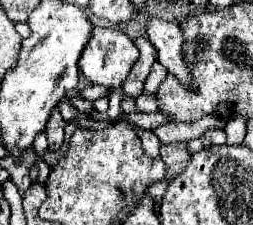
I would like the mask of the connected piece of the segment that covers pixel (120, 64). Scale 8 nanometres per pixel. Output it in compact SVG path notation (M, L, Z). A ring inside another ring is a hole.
M96 26L94 32L92 32L92 38L90 42L86 44L84 52L82 52L82 58L78 60L78 66L80 70L84 72L84 76L92 82L92 84L102 84L102 86L108 86L108 88L114 88L114 96L112 96L112 116L120 114L120 98L122 98L122 92L120 92L120 86L124 82L124 78L128 76L132 64L138 60L138 48L134 46L134 42L120 30L114 30L114 28L100 28Z

